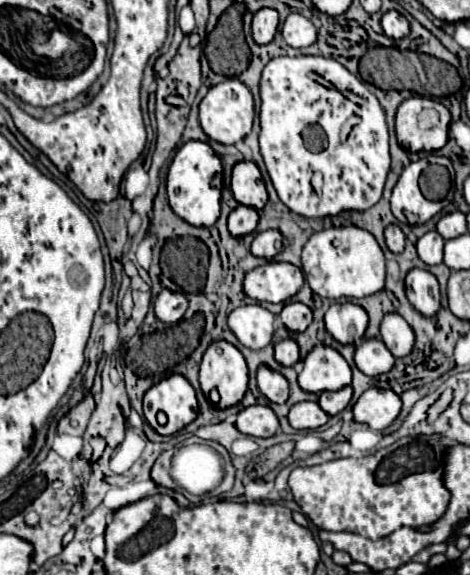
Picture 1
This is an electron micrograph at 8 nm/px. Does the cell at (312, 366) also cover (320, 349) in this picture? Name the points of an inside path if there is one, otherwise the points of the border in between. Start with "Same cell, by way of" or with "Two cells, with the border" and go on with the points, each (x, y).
Same cell, by way of (315, 358)

